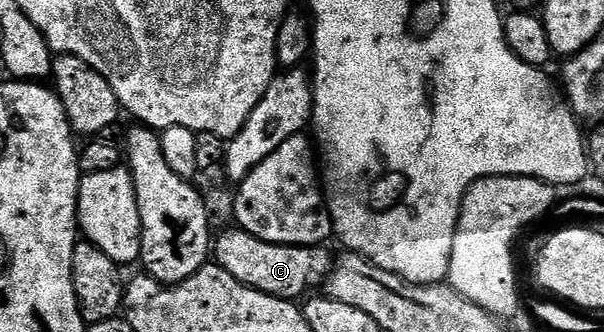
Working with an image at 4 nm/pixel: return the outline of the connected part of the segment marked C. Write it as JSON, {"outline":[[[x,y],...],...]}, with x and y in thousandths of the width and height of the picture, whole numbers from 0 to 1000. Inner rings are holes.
{"outline":[[[379,684],[356,717],[354,786],[374,816],[381,816],[387,840],[394,840],[402,858],[412,858],[416,870],[455,895],[497,901],[515,886],[522,858],[523,867],[535,861],[543,843],[553,774],[540,753],[541,747],[522,738],[449,738],[444,726],[414,708],[404,690]]]}

